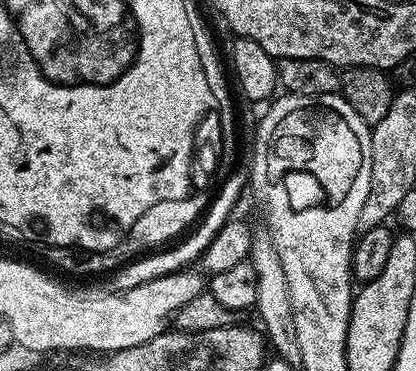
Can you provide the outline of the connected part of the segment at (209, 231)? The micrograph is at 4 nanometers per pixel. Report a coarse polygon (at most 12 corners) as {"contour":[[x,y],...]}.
{"contour":[[235,170],[181,243],[122,264],[122,292],[180,271],[202,256],[232,216],[248,172]]}

